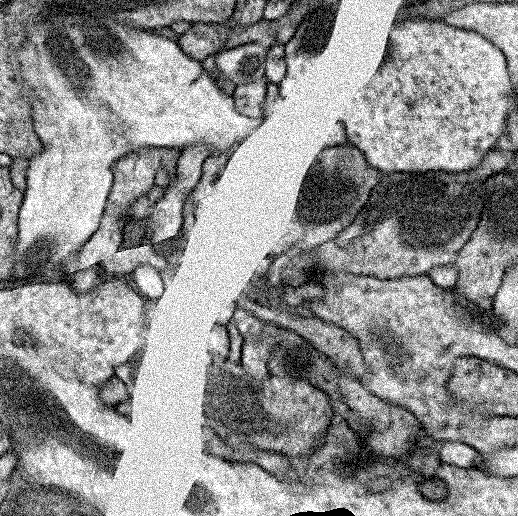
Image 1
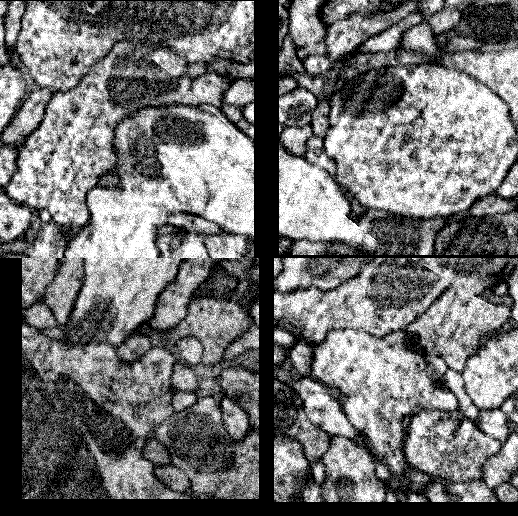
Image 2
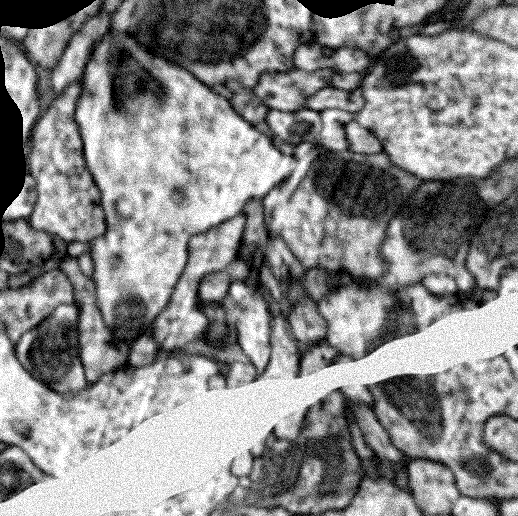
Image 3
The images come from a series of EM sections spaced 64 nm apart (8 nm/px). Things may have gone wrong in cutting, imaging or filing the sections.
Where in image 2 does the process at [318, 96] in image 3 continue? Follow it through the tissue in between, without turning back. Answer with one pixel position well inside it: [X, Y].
[242, 92]

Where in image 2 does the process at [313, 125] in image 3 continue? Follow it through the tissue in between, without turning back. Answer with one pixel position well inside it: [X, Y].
[295, 109]

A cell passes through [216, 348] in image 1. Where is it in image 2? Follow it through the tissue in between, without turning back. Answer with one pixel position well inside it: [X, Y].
[185, 379]

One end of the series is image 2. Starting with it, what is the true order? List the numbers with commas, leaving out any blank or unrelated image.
2, 1, 3

